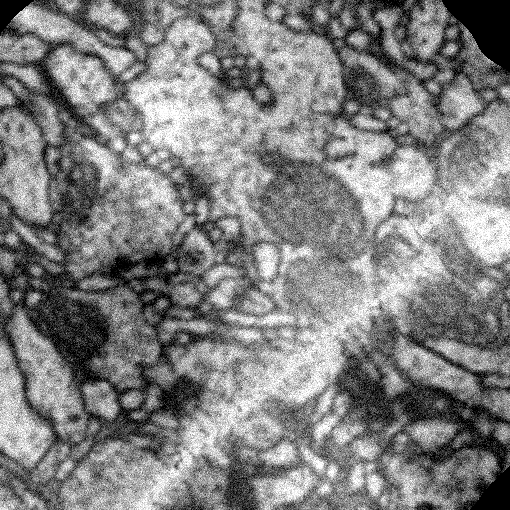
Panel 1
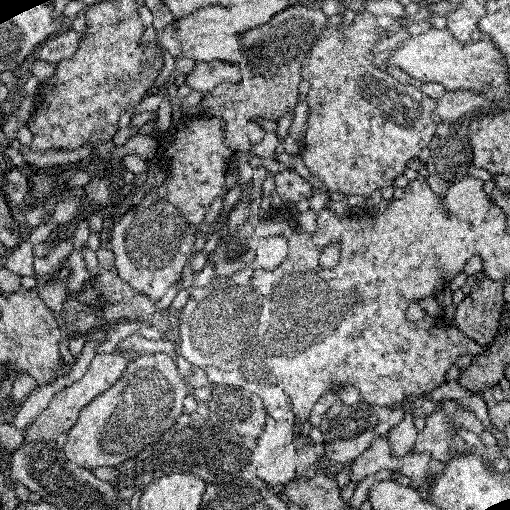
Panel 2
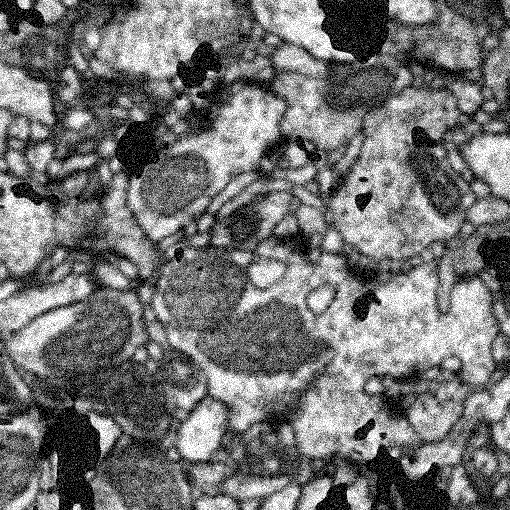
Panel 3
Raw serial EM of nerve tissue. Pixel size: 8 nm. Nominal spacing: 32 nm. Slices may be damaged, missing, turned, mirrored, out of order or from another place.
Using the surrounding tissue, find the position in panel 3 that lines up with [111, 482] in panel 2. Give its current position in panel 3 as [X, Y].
[37, 393]

